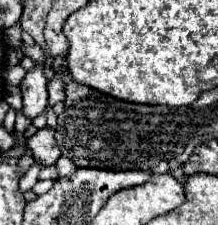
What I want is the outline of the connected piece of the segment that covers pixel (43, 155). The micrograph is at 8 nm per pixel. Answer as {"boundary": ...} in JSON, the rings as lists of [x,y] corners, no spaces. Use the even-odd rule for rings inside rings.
{"boundary":[[[41,129],[37,131],[31,139],[27,139],[27,149],[31,151],[35,163],[43,165],[43,167],[49,167],[53,165],[57,159],[59,159],[59,147],[57,147],[57,141],[55,141],[55,131],[53,129]]]}

